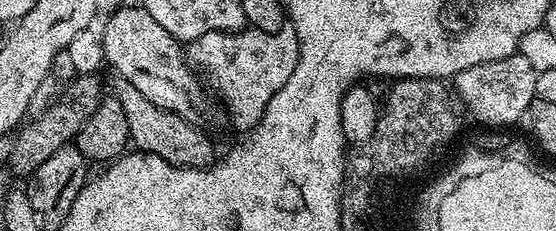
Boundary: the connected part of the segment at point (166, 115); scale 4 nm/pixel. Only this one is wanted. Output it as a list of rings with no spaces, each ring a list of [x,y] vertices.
[[[117,79],[115,83],[114,95],[118,102],[122,102],[122,111],[126,113],[129,141],[139,151],[154,154],[179,168],[207,168],[213,163],[212,144],[200,133],[203,131],[197,125],[186,122],[170,110],[162,110],[162,106],[154,106],[154,102],[130,82]]]

